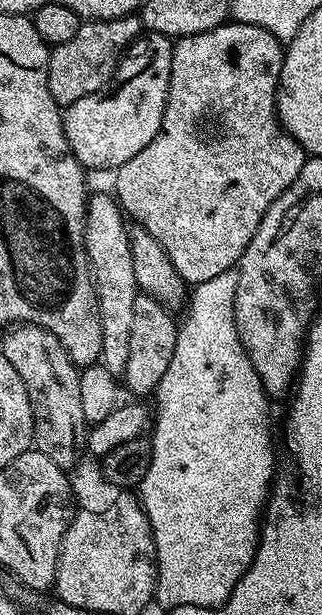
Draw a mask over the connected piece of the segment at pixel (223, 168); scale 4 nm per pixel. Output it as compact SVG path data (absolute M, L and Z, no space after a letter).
M225 21L220 26L202 33L179 36L172 45L172 72L170 73L168 96L164 102L162 125L150 141L150 145L146 145L146 149L134 153L130 161L115 168L116 191L114 190L114 195L125 216L129 220L137 219L140 222L137 224L142 230L150 237L157 239L158 244L169 255L170 261L179 269L184 282L189 285L210 281L210 277L218 277L218 273L233 270L246 253L246 245L250 245L254 233L258 233L258 225L262 225L262 217L266 217L270 205L274 205L278 196L286 189L290 189L290 185L294 185L298 173L302 173L306 162L306 152L298 145L298 141L294 141L294 137L288 135L284 126L280 124L280 118L276 116L276 87L280 84L284 52L285 48L281 40L275 39L269 31L235 21Z

